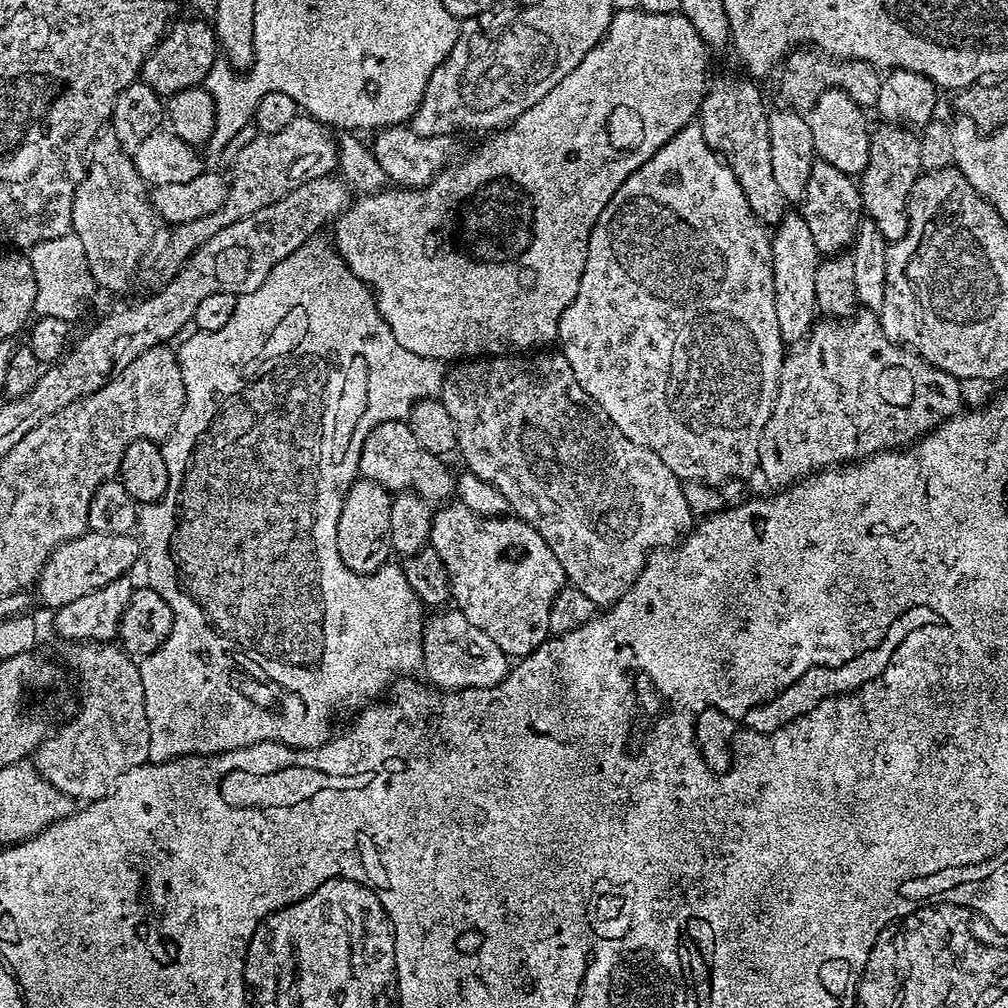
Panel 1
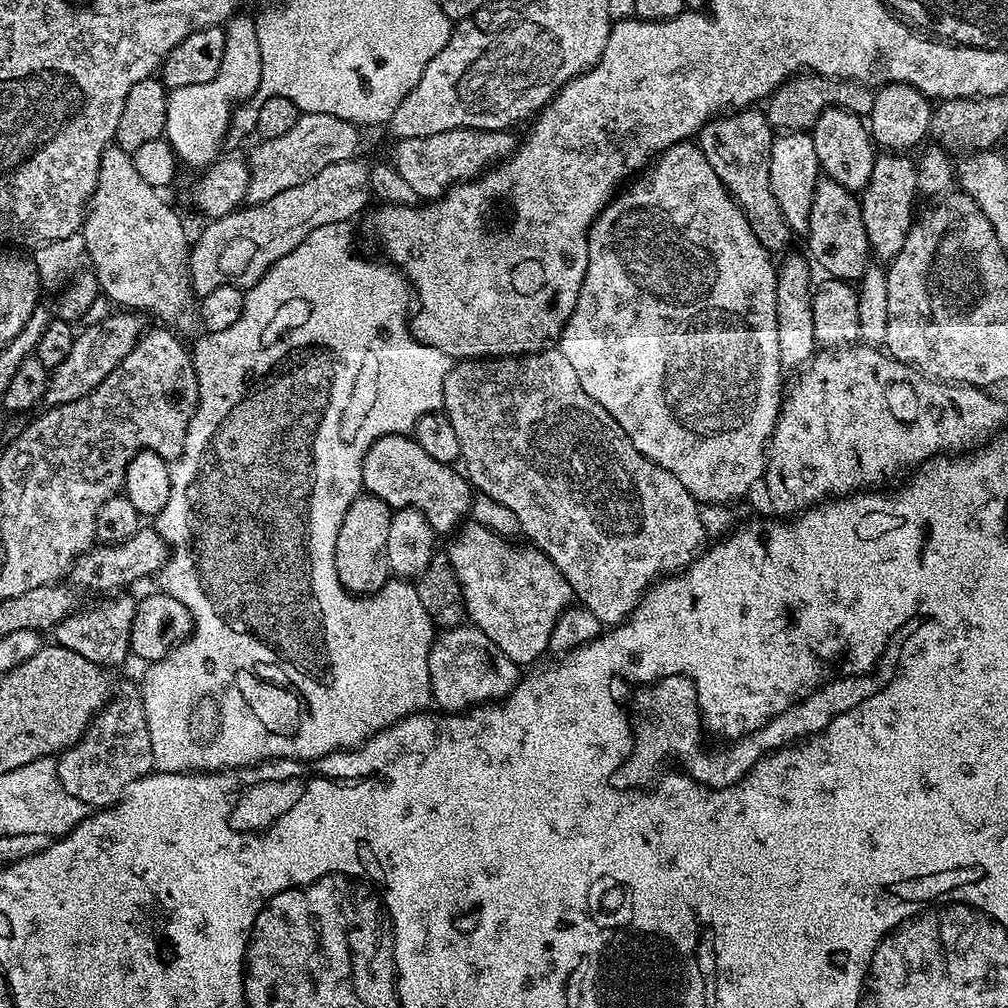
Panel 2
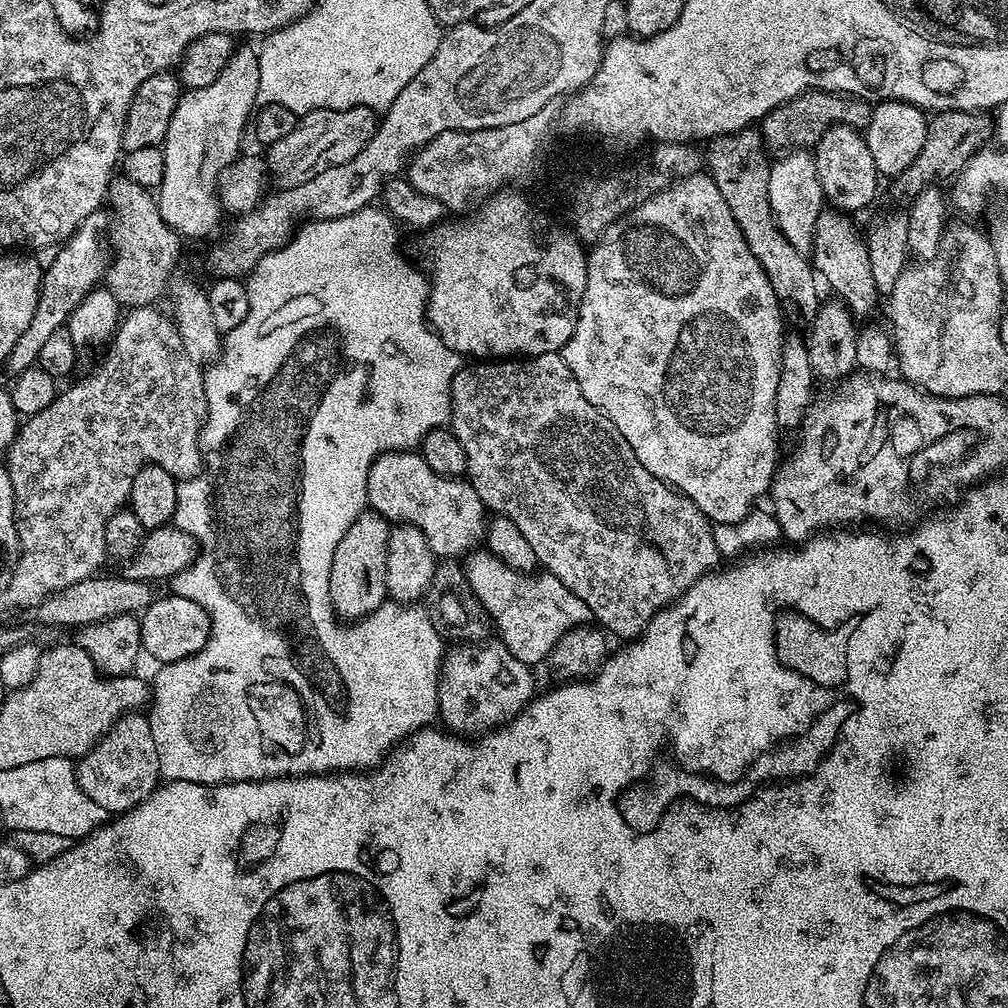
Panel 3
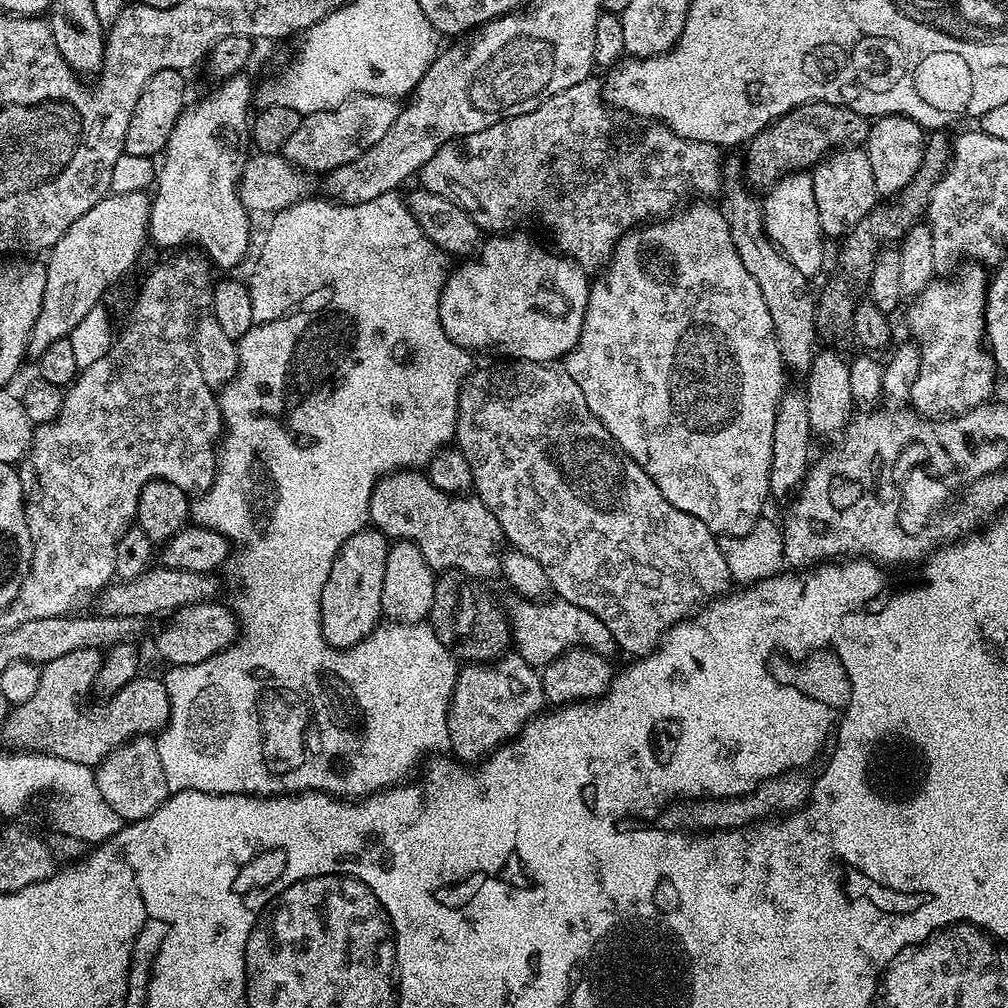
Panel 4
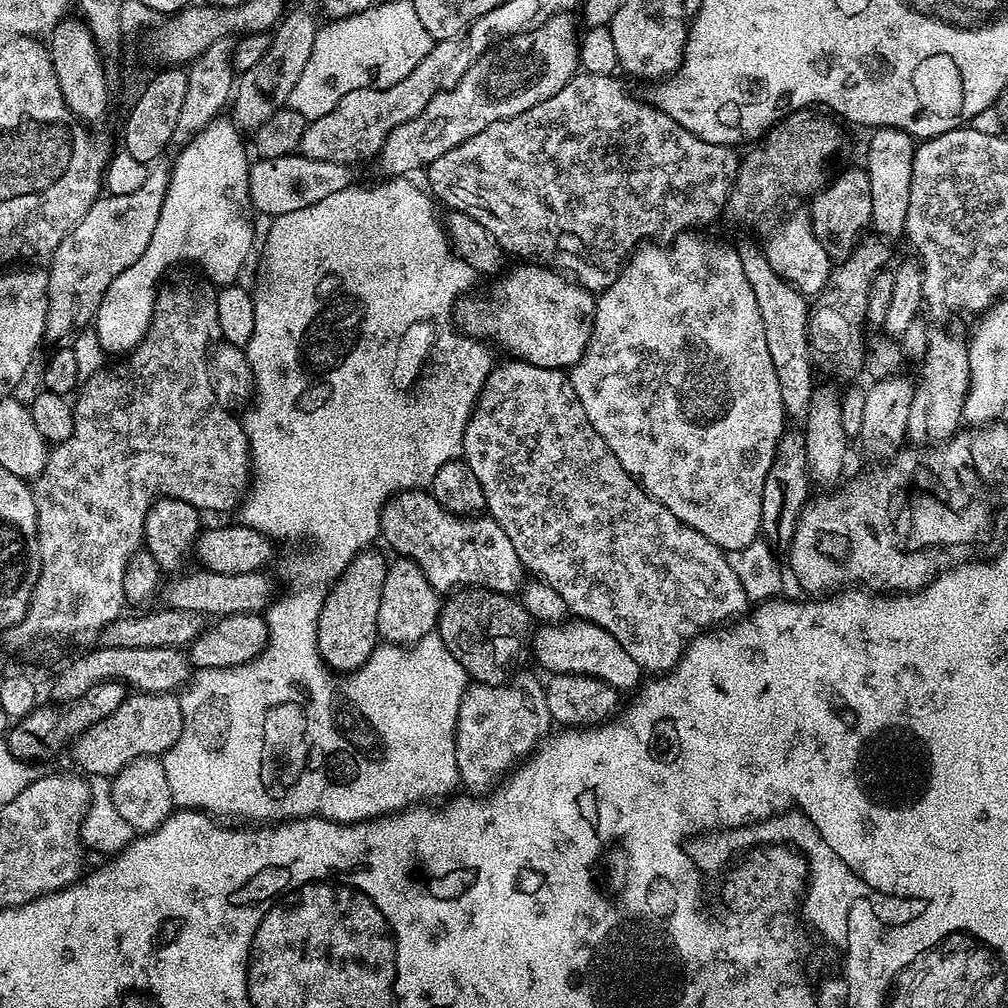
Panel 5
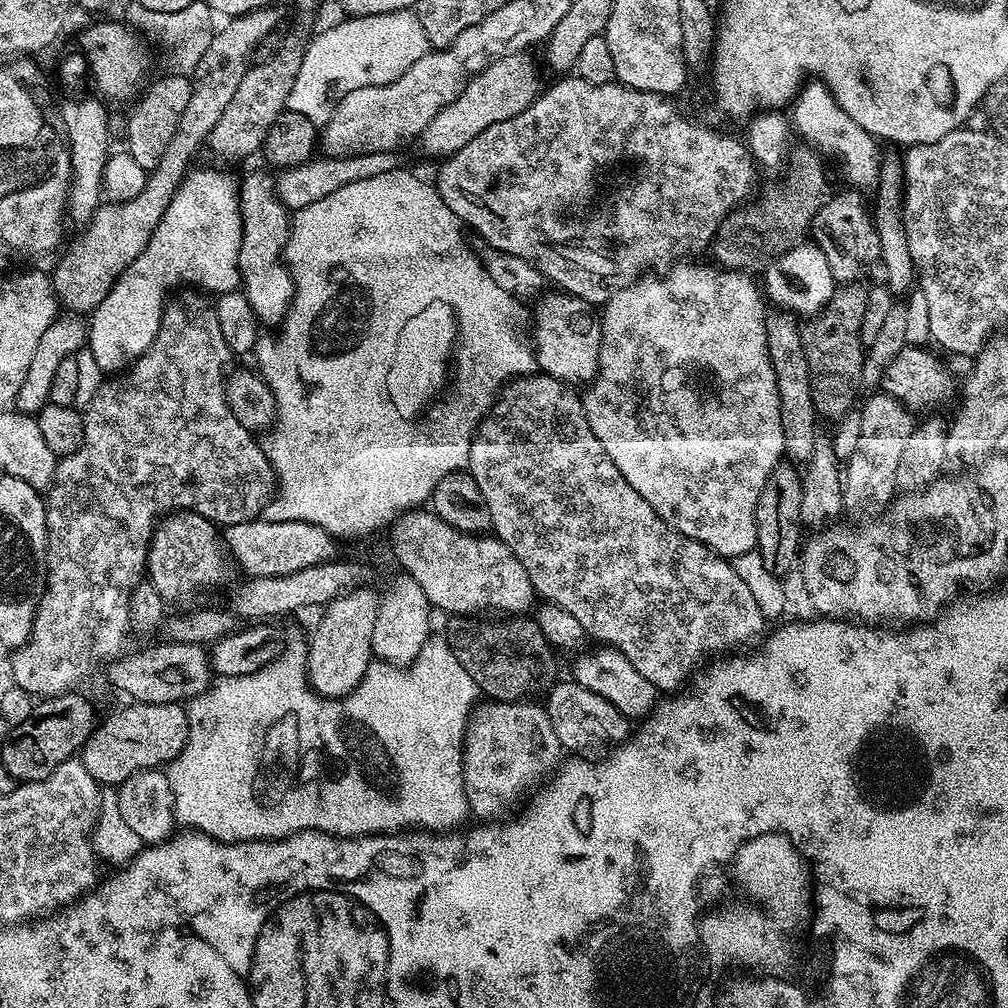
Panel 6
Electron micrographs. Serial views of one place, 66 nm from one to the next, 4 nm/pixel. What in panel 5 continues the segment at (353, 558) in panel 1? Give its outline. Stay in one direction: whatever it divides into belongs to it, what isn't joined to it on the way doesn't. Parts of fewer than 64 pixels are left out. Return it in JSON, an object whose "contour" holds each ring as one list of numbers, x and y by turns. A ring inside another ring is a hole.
{"contour":[[359,552,343,572,337,575,324,605,318,614,318,654,324,665,337,674,354,672,370,658,378,646,378,608,381,605,382,586,386,581,389,561,380,552]]}

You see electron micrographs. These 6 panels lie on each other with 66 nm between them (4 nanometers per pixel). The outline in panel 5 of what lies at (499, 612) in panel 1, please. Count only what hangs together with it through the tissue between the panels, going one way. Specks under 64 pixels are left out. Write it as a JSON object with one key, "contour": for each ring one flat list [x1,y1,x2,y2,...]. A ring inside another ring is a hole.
{"contour":[[569,618,558,624,544,624,535,629,530,640,530,648,536,651,536,660,548,671,548,674,571,674,573,676,593,676,606,682,617,693,631,693,642,684,642,669,626,650,622,650,622,642,614,638,602,626,589,620]]}

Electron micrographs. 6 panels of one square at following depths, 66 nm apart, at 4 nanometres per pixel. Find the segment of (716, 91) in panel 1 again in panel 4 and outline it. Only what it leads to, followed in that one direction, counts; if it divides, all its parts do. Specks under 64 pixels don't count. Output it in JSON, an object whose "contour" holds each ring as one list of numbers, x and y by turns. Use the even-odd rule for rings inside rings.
{"contour":[[725,163,722,168,723,191,728,191,728,208,726,215,730,226,730,238,734,238,734,250,738,250,738,258,742,258,742,266,750,270,754,282,758,282,758,290,762,290,762,298,770,309,770,318,774,322,774,334,778,342,780,357,784,360,785,369,792,368,800,374,807,373,812,367,814,349,817,347,818,329,816,327,816,306,818,303,814,292,808,289,809,277,794,270,794,266,785,258,780,249,766,234,764,229,764,205,761,197,751,196,744,189,745,181,739,180,742,168,736,164]]}

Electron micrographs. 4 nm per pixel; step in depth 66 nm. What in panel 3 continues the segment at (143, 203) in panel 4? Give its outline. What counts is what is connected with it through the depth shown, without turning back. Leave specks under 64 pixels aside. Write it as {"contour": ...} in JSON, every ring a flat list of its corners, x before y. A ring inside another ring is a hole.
{"contour":[[107,211,90,214,90,218,86,218,82,226,78,226,76,233,55,251,52,263,43,269,40,301,34,310,34,318,30,318,30,326,22,330,22,338,14,342,14,350,10,350,8,355,6,368,7,371,12,371,13,377,17,378,36,364,38,353,49,340,50,334,65,327,78,304,105,279,110,263,110,252,106,247,109,228,110,216]]}

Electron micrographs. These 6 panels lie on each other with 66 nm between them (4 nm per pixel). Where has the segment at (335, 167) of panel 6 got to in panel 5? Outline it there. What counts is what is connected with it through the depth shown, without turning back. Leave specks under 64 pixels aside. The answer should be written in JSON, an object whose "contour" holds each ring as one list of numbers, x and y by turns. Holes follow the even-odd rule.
{"contour":[[299,154,284,157,257,159,248,169,248,199,257,213,265,212,268,218,290,214,293,210,306,210,338,190,353,187,353,165,338,162,318,162],[257,162,257,164,256,164]]}

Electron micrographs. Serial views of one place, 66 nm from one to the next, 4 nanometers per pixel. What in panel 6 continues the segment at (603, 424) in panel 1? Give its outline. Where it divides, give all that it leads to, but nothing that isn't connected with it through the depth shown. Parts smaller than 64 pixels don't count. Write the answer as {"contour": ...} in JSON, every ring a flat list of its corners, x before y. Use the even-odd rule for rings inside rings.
{"contour":[[543,374,517,376,516,379,508,381,499,389,498,395,493,399,492,409,485,414,482,423,476,425,476,437,470,446,467,471,474,478,474,482,478,482,478,490,482,490,482,498,486,498,486,506,490,506,491,531,503,540,506,546,510,546,518,562,526,566,526,574,530,574,530,582,537,597,543,598,549,604,562,606,566,614,574,614,585,637,592,639,593,636,594,639,600,640,596,642,601,645,617,648,630,660,634,670,638,670,638,674,642,674,642,678,646,678,646,682,650,682,661,693,679,693,685,687,683,684,687,680,689,683,697,669,709,658,735,653,743,649,740,647,750,643,756,635,759,637,765,631,766,619,758,604,754,602,749,587,738,578,738,574,725,557,716,555,694,538,686,538,665,520,658,518,654,506,650,506,650,502,646,502,646,498,642,498,642,494,638,494,638,490,634,490,634,486,630,486,630,482,622,478,622,472,614,466,610,454,602,450,602,442,594,438,594,430,590,430,590,422,584,413,583,399,579,395,575,396,572,391,564,381]]}

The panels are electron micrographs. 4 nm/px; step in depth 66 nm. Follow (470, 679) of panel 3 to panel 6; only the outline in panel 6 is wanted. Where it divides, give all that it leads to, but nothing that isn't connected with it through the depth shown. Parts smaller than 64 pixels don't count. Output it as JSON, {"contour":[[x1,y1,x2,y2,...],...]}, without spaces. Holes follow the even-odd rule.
{"contour":[[532,698,488,700,477,703,472,709,468,729,464,731,464,785,468,811,473,817,477,816,477,821,496,822,507,817,511,813,508,811,520,799,531,797,562,763,562,749,548,717,548,709,543,703,535,704,534,701]]}

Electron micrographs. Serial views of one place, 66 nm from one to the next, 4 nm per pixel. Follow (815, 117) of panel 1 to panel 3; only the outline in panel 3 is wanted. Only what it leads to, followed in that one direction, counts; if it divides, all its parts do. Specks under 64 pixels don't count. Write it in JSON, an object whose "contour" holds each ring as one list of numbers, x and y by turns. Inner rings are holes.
{"contour":[[836,124,814,145,818,182,824,191,825,201,833,209,845,214,857,214,876,196,878,173,874,158,870,158,870,146,863,135,848,124]]}

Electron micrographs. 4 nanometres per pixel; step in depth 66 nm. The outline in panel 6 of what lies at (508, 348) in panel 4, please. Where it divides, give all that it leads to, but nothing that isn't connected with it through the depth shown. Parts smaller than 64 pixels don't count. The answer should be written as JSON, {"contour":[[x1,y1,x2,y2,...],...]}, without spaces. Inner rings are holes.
{"contour":[[550,292,536,308,536,368,543,375,558,378,569,386,575,385,575,380,581,386,587,385,596,377,600,365,600,322,597,313,592,313,595,312,593,305,569,292]]}

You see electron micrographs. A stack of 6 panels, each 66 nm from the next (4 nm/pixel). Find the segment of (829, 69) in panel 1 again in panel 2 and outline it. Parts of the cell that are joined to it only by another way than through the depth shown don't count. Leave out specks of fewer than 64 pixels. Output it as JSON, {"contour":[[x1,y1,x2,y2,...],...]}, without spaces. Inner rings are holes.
{"contour":[[805,71,791,76,768,97,766,115,773,129,810,130,817,118,833,106,846,108,861,118,867,117,872,110,873,95,871,87,859,82,841,80,835,76,817,76,815,72]]}

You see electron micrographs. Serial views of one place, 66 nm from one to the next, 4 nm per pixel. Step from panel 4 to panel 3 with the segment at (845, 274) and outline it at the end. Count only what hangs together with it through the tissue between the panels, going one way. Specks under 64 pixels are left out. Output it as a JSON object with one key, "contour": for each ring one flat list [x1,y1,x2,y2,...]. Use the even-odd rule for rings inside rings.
{"contour":[[938,112,929,119,926,130,926,142,922,142,922,150,918,158,907,170,895,177,894,192,898,196,912,198,919,189,935,185,938,180,955,177,964,163,980,151,993,139,994,120,984,112]]}

